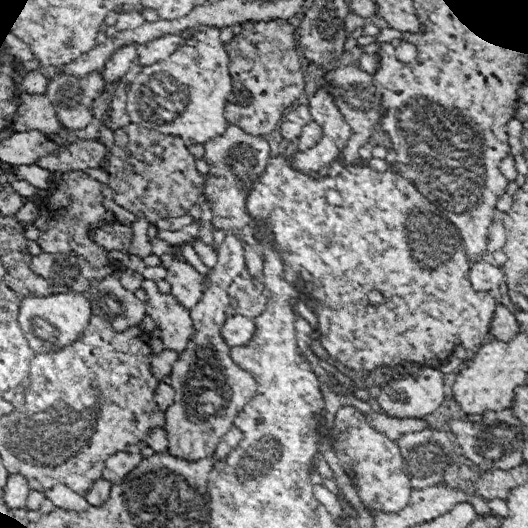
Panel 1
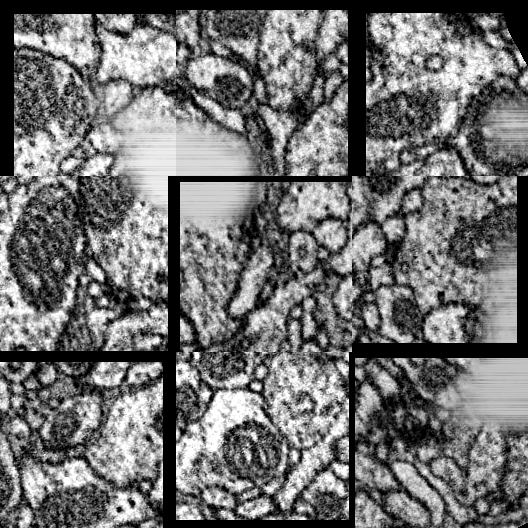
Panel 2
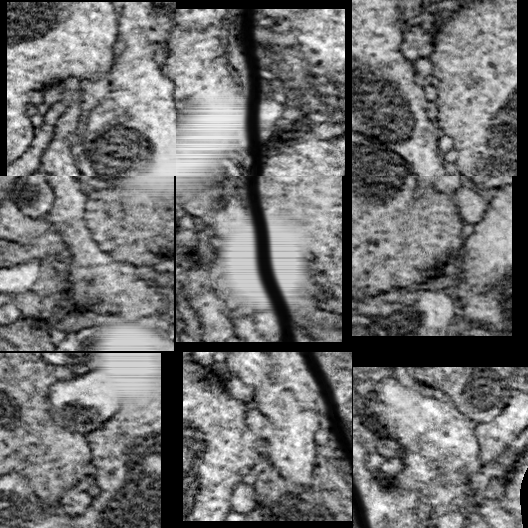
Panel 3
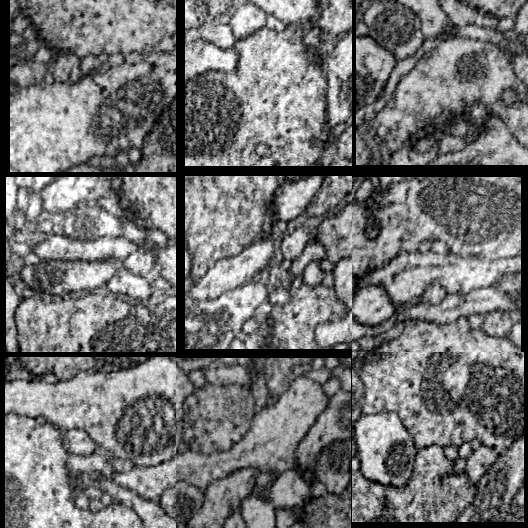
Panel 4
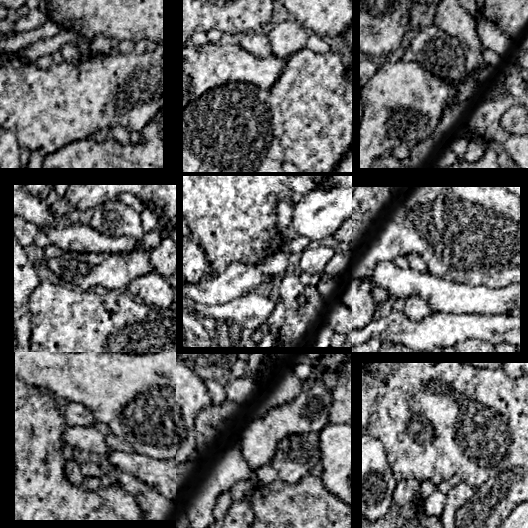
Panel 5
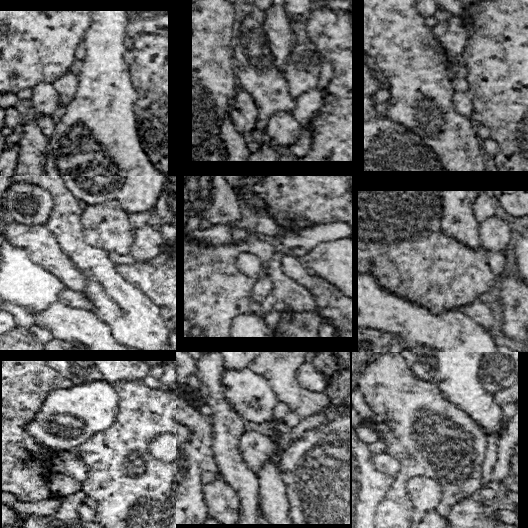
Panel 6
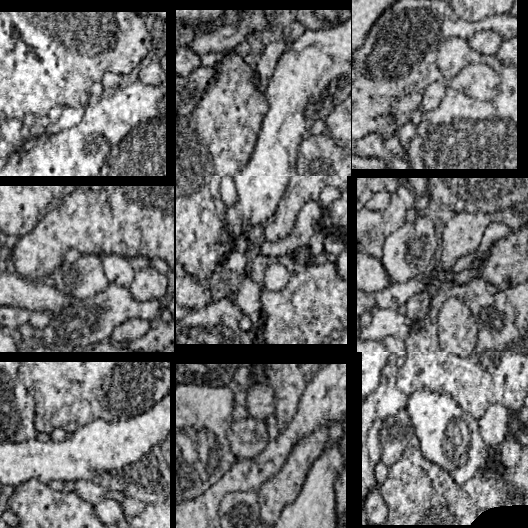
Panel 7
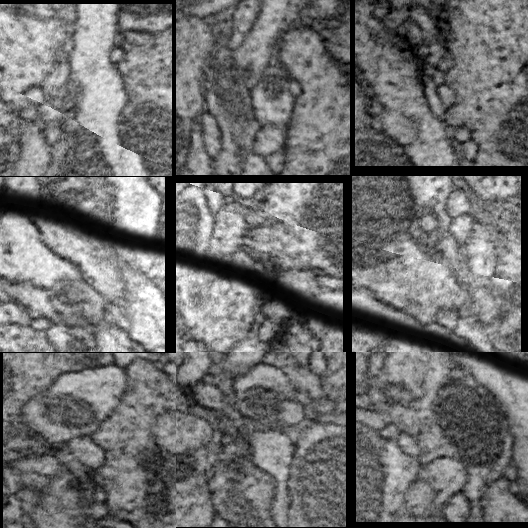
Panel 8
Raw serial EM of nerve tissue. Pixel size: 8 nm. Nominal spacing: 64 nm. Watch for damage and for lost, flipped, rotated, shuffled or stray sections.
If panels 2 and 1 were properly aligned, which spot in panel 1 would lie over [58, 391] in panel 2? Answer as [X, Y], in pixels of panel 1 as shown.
[354, 57]

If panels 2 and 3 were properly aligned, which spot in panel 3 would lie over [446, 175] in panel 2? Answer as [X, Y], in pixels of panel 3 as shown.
[288, 448]

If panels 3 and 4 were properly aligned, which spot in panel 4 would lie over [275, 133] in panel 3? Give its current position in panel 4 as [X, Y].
[129, 218]

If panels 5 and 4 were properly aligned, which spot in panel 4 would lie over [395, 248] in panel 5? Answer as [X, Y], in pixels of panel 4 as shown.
[415, 236]

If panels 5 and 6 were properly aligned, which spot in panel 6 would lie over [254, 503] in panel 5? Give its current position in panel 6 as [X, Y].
[15, 327]

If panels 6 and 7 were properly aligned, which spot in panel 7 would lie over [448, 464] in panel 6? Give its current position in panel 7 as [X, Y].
[421, 33]

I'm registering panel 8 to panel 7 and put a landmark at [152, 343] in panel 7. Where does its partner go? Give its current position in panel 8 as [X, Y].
[195, 157]

